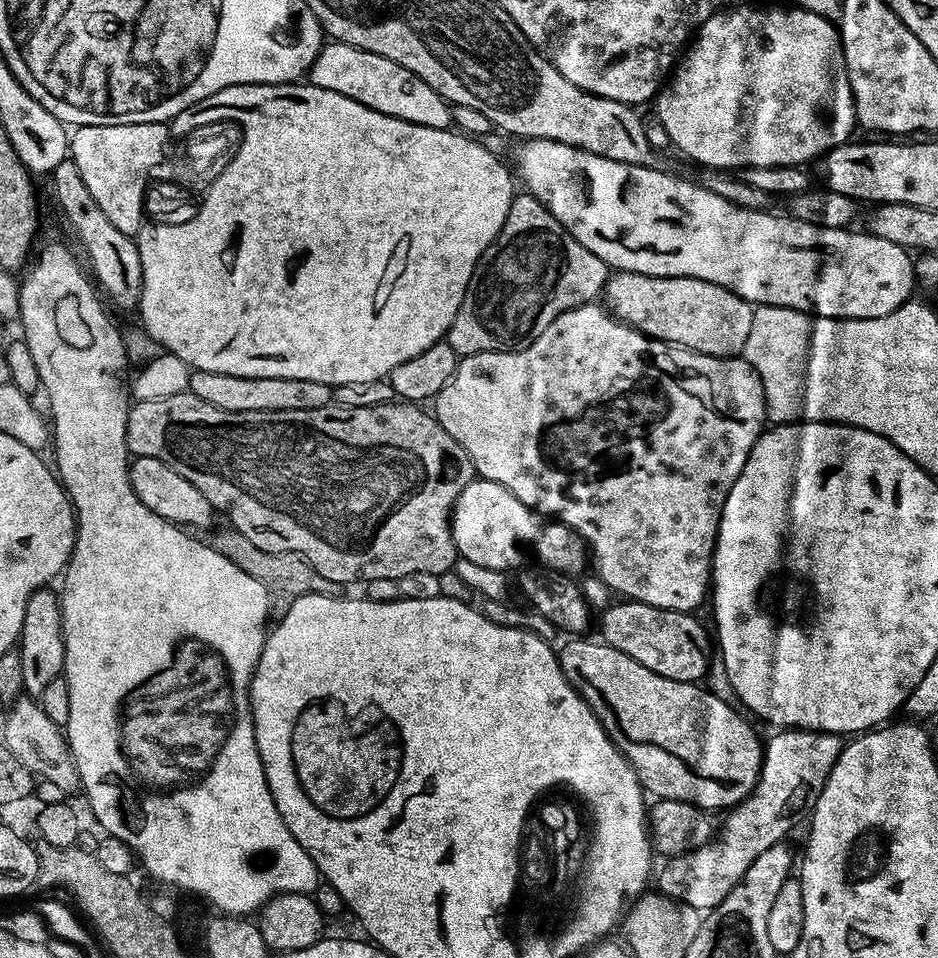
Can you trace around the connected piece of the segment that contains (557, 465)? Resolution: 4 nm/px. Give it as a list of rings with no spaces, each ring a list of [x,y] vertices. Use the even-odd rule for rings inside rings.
[[[596,302],[583,304],[577,308],[571,308],[568,312],[564,312],[558,318],[554,318],[554,322],[550,322],[550,326],[546,326],[546,330],[542,330],[542,334],[538,334],[538,338],[534,338],[534,342],[530,342],[530,346],[526,346],[517,352],[483,352],[482,354],[463,357],[457,363],[450,382],[446,382],[446,386],[442,386],[442,390],[436,395],[434,415],[437,422],[442,426],[442,430],[446,430],[446,434],[450,434],[450,438],[454,438],[454,442],[458,442],[458,446],[462,446],[462,450],[470,458],[475,475],[479,479],[498,482],[502,486],[506,486],[506,490],[510,490],[510,494],[514,494],[514,498],[518,498],[518,502],[530,506],[545,518],[551,518],[553,521],[566,525],[581,540],[585,541],[587,551],[590,553],[591,567],[592,564],[596,567],[596,572],[600,575],[600,580],[606,587],[613,588],[616,592],[621,592],[621,597],[629,600],[637,600],[650,606],[692,614],[695,613],[701,604],[705,603],[706,597],[710,592],[712,551],[716,549],[716,535],[720,529],[720,515],[724,509],[724,503],[734,486],[734,482],[738,482],[738,474],[742,474],[742,466],[746,466],[746,458],[750,454],[750,450],[756,447],[756,439],[760,437],[761,432],[765,431],[766,428],[768,411],[766,410],[766,398],[762,390],[762,378],[758,378],[758,370],[754,370],[754,366],[750,366],[750,362],[746,362],[743,358],[707,356],[706,354],[692,352],[688,348],[679,348],[676,344],[668,344],[664,340],[653,340],[651,336],[642,335],[631,324],[625,324],[623,320],[616,319],[608,311],[607,307],[600,305],[599,308],[598,305],[599,303]]]

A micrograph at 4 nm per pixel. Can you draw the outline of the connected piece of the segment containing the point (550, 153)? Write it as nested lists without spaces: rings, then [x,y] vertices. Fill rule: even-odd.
[[[524,140],[521,143],[520,148],[520,176],[524,179],[527,195],[538,198],[538,202],[542,202],[542,206],[546,206],[550,210],[550,214],[554,214],[554,218],[558,218],[558,222],[562,227],[578,241],[582,246],[586,246],[586,250],[590,250],[590,254],[598,254],[598,258],[602,258],[602,262],[608,264],[609,269],[616,272],[637,272],[638,274],[646,274],[647,276],[685,276],[686,278],[698,278],[699,280],[705,280],[706,282],[714,282],[718,286],[722,286],[726,290],[730,290],[734,294],[738,294],[747,300],[749,304],[753,306],[759,306],[761,304],[768,304],[769,306],[782,306],[783,308],[793,308],[799,312],[810,312],[813,316],[829,316],[835,320],[861,320],[862,318],[882,318],[886,314],[890,314],[895,308],[900,308],[902,305],[909,303],[911,292],[914,292],[914,277],[912,275],[912,261],[913,257],[910,255],[909,249],[898,246],[894,242],[886,242],[886,238],[878,238],[873,236],[871,232],[867,230],[861,230],[861,232],[852,232],[848,228],[836,228],[828,229],[822,226],[811,225],[810,222],[804,222],[791,218],[788,214],[782,214],[782,216],[775,216],[772,210],[765,210],[759,212],[758,210],[746,210],[745,208],[739,208],[734,206],[734,202],[726,202],[726,198],[718,198],[718,194],[710,194],[710,190],[706,190],[702,186],[693,184],[691,179],[685,178],[684,180],[677,174],[672,172],[659,172],[658,170],[650,170],[649,168],[643,168],[642,166],[634,166],[633,164],[623,164],[622,162],[614,162],[610,158],[602,158],[598,154],[590,154],[586,150],[578,150],[574,146],[566,146],[562,142],[554,142],[553,140]]]

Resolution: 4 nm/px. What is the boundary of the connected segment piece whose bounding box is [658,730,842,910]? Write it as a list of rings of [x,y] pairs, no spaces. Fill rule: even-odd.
[[[780,730],[777,736],[772,736],[763,745],[764,761],[760,764],[760,777],[751,794],[741,804],[736,805],[727,813],[724,825],[719,825],[713,839],[703,844],[701,848],[694,848],[690,852],[683,852],[681,856],[673,856],[660,872],[659,891],[665,896],[679,900],[681,904],[689,904],[701,910],[711,910],[718,907],[722,898],[734,890],[734,886],[750,870],[750,862],[758,858],[758,854],[770,850],[770,846],[781,843],[784,835],[796,824],[800,815],[807,813],[820,797],[824,789],[826,778],[840,757],[842,740],[834,732],[810,732],[807,730]]]

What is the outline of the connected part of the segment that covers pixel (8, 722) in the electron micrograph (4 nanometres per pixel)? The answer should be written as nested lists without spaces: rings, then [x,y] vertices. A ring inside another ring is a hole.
[[[19,698],[7,709],[8,717],[4,720],[4,736],[2,742],[32,772],[33,777],[40,780],[49,780],[58,786],[65,794],[72,794],[80,788],[78,770],[72,761],[72,751],[68,748],[68,742],[61,725],[55,724],[44,713],[44,707],[32,698]]]

